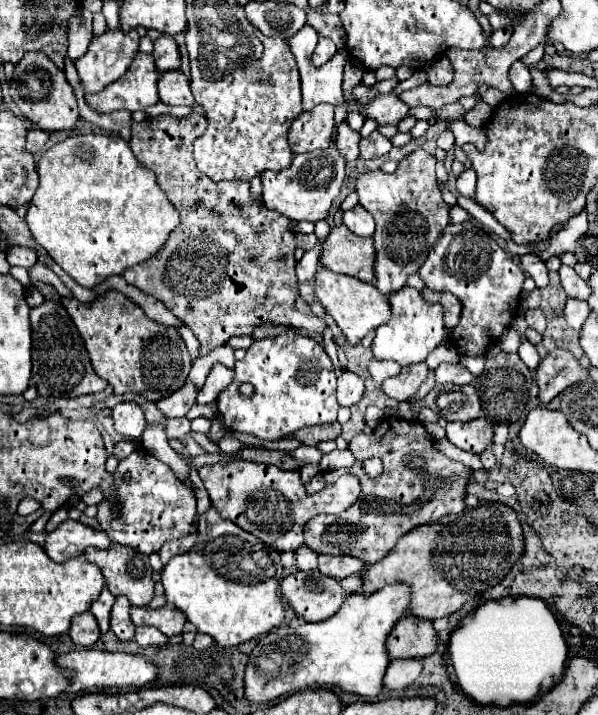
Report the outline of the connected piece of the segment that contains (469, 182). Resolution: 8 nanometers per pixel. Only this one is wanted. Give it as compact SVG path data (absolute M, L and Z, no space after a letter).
M467 168L460 174L456 179L456 187L460 195L474 199L476 174L472 168Z

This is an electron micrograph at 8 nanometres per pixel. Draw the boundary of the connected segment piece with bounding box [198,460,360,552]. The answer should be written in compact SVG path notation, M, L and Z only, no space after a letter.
M236 460L230 464L202 466L198 472L210 494L212 506L220 512L220 516L232 520L278 552L296 550L302 546L302 530L306 520L316 514L338 514L360 496L358 478L352 474L344 474L336 484L326 486L320 494L308 494L296 470L282 470L272 464Z

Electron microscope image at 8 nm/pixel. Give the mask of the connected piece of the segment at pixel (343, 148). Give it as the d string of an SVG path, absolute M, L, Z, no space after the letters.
M344 122L336 128L338 136L336 136L336 146L338 150L342 152L342 156L346 160L356 160L360 156L360 148L358 148L358 142L360 142L360 133L352 128L348 128Z

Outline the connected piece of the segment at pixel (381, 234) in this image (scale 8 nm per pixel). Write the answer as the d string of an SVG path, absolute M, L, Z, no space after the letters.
M418 148L398 164L394 174L374 170L356 180L360 204L376 220L376 286L384 294L400 290L406 284L406 278L418 272L440 232L450 224L448 204L442 200L436 184L434 164L434 156Z

